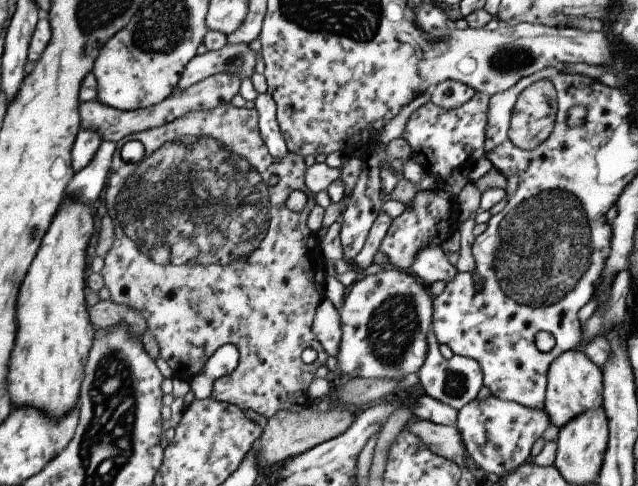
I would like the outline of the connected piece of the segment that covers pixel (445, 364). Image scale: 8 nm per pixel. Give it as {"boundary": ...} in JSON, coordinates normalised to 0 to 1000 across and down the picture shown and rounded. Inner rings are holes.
{"boundary":[[[671,681],[671,726],[665,751],[654,763],[663,809],[668,809],[693,829],[707,833],[715,846],[726,833],[743,825],[755,796],[759,796],[759,772],[749,751],[749,743],[712,728],[705,739],[697,739],[690,726],[690,706],[680,689],[680,681]]]}

